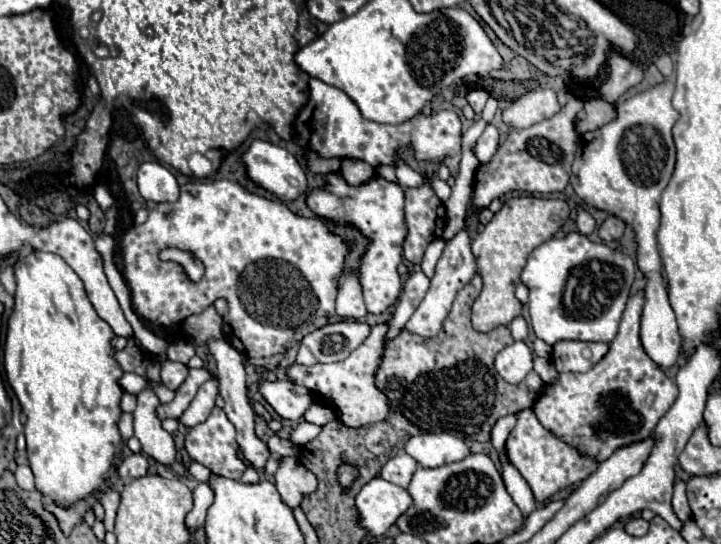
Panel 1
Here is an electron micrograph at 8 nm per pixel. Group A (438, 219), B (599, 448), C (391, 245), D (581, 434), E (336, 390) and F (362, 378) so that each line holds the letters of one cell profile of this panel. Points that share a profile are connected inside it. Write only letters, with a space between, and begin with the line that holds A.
A
B D
C
E F

